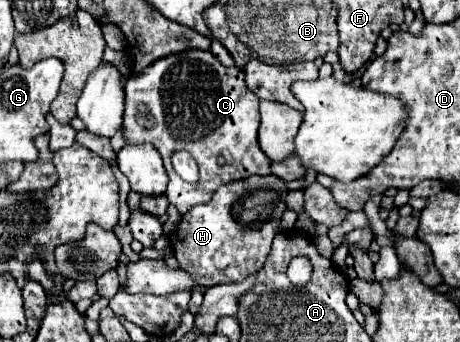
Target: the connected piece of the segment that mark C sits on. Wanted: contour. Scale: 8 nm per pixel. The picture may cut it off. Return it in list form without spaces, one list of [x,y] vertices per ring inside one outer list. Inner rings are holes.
[[[188,50],[188,52],[178,54],[178,56],[174,54],[174,56],[168,56],[168,58],[160,58],[158,62],[154,62],[152,66],[148,66],[146,70],[142,70],[140,74],[130,76],[128,82],[126,82],[124,92],[126,92],[126,110],[124,110],[124,124],[122,124],[122,126],[124,126],[126,142],[150,142],[150,144],[154,144],[154,146],[158,148],[158,152],[162,154],[162,160],[164,160],[168,178],[170,178],[168,188],[166,188],[166,196],[168,196],[168,202],[174,204],[174,206],[178,208],[180,214],[188,212],[188,210],[190,210],[192,206],[196,206],[196,204],[206,204],[206,202],[212,198],[212,194],[214,194],[222,184],[226,184],[226,182],[240,180],[240,178],[248,178],[248,176],[252,176],[252,174],[262,174],[262,176],[264,176],[264,174],[270,174],[270,160],[266,158],[266,154],[262,154],[262,150],[260,150],[260,146],[258,146],[258,140],[256,140],[256,132],[258,132],[258,96],[246,86],[242,68],[238,68],[238,66],[222,66],[210,52]],[[176,150],[188,150],[188,152],[194,156],[194,160],[198,162],[198,168],[200,168],[200,180],[198,180],[196,184],[184,182],[184,180],[174,172],[174,168],[172,168],[172,164],[170,164],[170,156],[172,156],[172,152],[176,152]],[[218,156],[222,156],[222,158],[226,160],[224,166],[218,164]]]

